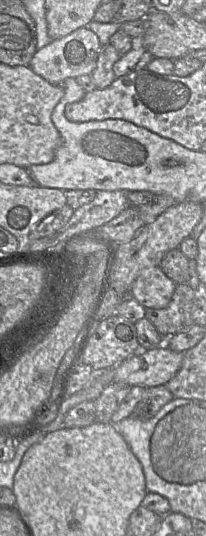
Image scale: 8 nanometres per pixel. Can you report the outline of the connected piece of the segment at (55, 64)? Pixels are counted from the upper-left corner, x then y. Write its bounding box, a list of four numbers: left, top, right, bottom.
[29,27,102,85]

